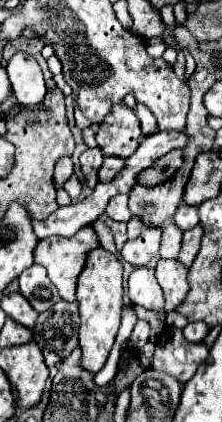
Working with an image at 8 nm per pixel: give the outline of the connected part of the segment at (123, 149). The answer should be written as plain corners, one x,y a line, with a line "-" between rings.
114,103
110,115
106,115
102,127
96,131
96,143
106,157
130,157
140,145
140,139
140,121
134,109
124,103

